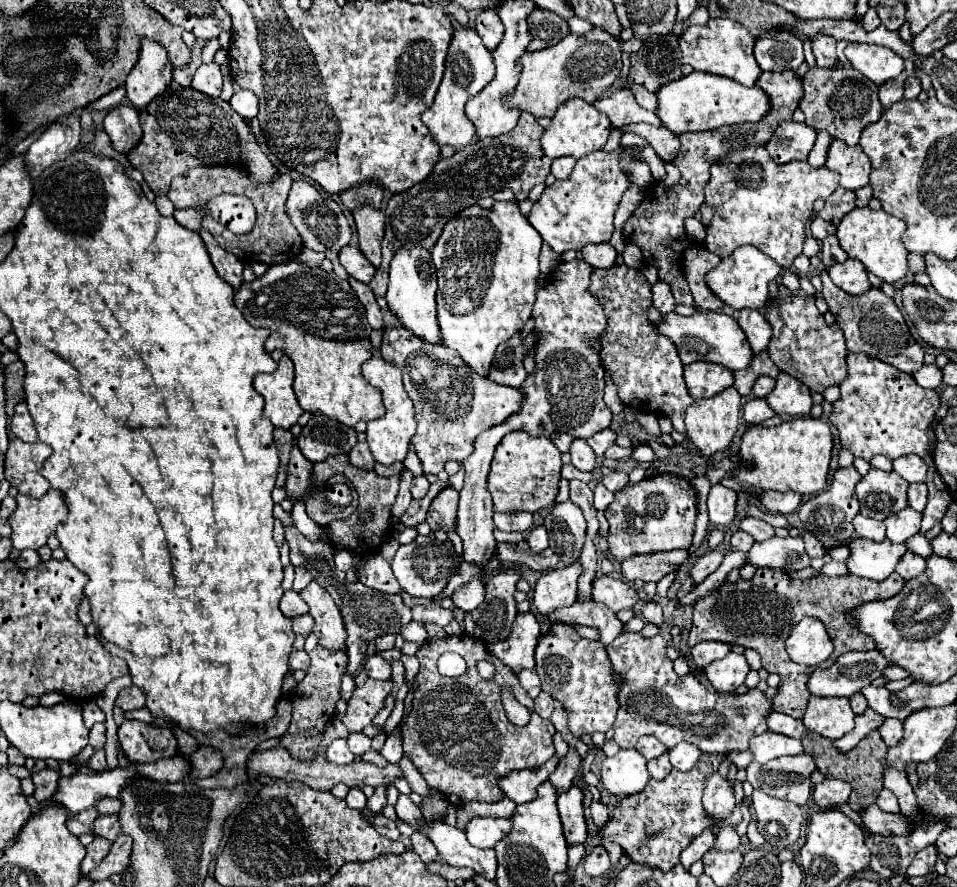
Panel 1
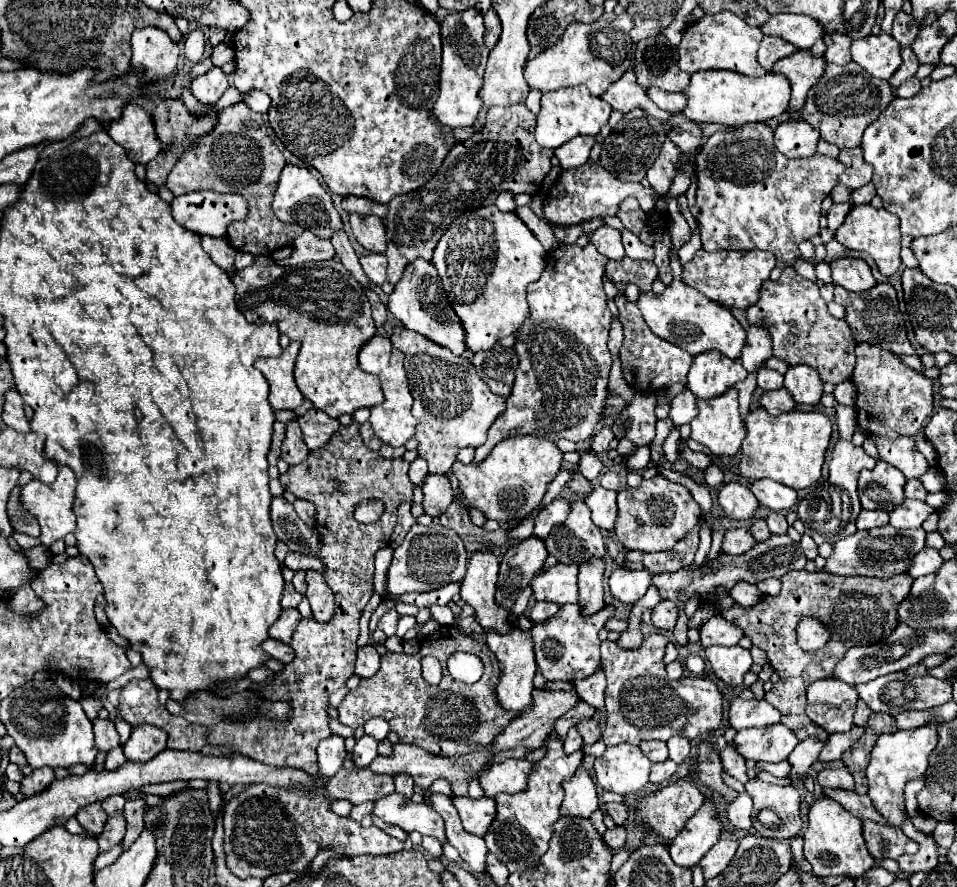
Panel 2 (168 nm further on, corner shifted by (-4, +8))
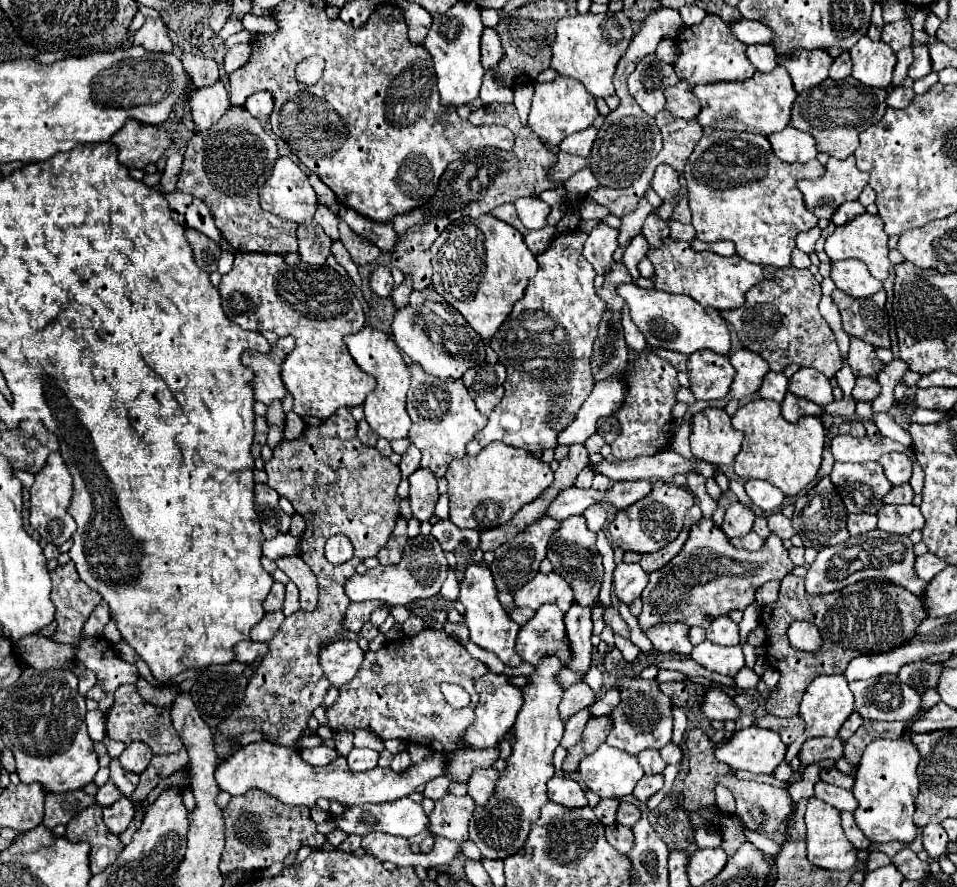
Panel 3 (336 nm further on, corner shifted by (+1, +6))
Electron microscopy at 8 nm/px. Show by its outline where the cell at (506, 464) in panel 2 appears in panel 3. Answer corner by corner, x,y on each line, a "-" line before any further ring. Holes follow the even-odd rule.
501,442
485,446
477,456
463,456
451,462
447,474
449,482
449,520
459,528
489,530
511,522
511,518
529,502
533,502
553,478
553,470
535,454
523,448
511,448

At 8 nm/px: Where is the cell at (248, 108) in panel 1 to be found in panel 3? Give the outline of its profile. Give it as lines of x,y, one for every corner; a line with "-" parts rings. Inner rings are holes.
255,92
247,98
245,108
255,116
255,118
267,118
273,110
273,98
267,92

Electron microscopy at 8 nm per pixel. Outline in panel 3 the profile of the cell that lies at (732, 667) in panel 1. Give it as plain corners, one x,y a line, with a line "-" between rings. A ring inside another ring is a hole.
705,640
691,650
691,658
711,672
719,672
733,678
745,666
745,656
741,648
741,644
733,648
721,648

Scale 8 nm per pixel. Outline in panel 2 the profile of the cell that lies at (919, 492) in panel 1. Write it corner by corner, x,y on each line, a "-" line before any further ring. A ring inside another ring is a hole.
908,480
904,486
904,496
906,498
916,498
916,500
926,500
926,488
922,486
920,480

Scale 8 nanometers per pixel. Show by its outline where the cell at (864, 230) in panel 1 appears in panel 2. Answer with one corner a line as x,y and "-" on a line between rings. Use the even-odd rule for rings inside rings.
870,204
854,206
852,212
846,216
844,224
836,230
834,238
844,248
868,252
874,258
880,274
892,276
900,268
900,230
898,230
898,224
900,224
900,220
892,212
888,212
884,208
876,210

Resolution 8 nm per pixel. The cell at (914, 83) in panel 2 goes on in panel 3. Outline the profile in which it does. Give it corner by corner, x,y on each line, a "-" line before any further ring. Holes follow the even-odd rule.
897,86
889,92
889,98
887,98
887,106
891,108
907,108
913,100
915,92
913,88
905,88
905,86

